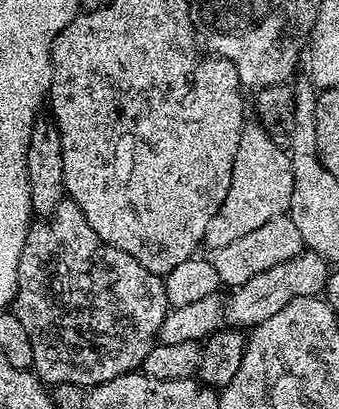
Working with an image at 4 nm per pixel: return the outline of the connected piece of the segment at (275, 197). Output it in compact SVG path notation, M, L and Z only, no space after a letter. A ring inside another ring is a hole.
M243 123L240 146L232 162L232 186L228 186L228 194L224 194L220 210L216 210L212 222L208 222L202 244L210 247L210 250L223 248L244 238L244 234L252 234L252 230L264 226L264 222L272 222L272 218L287 215L292 202L292 190L293 174L289 151L272 142L261 124Z

